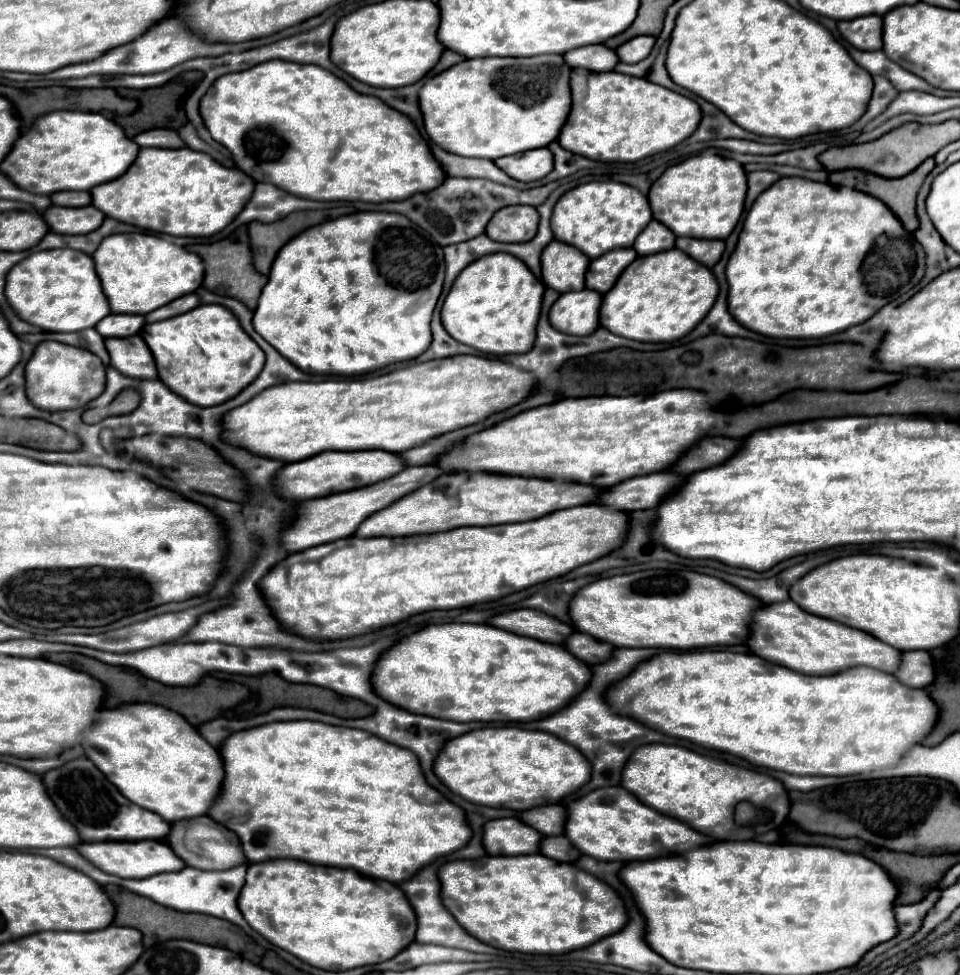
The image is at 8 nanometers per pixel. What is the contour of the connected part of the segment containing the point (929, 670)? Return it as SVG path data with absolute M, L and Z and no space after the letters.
M902 652L902 664L896 672L896 678L910 688L930 686L934 682L934 660L930 660L930 652Z

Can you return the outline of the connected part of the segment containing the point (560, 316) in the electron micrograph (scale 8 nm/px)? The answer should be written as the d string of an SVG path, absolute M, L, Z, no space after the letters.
M586 288L560 294L550 310L550 324L564 334L586 336L598 328L600 302L602 294Z

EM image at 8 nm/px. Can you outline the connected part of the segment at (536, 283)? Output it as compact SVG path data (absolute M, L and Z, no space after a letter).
M504 252L482 256L454 280L442 306L442 324L454 340L482 354L524 354L536 340L542 294L544 284L516 256Z

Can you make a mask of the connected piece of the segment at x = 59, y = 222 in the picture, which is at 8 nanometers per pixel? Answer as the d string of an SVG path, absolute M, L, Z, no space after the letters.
M50 206L42 216L50 226L50 230L58 234L88 234L98 230L106 218L94 206L84 206L84 208Z

